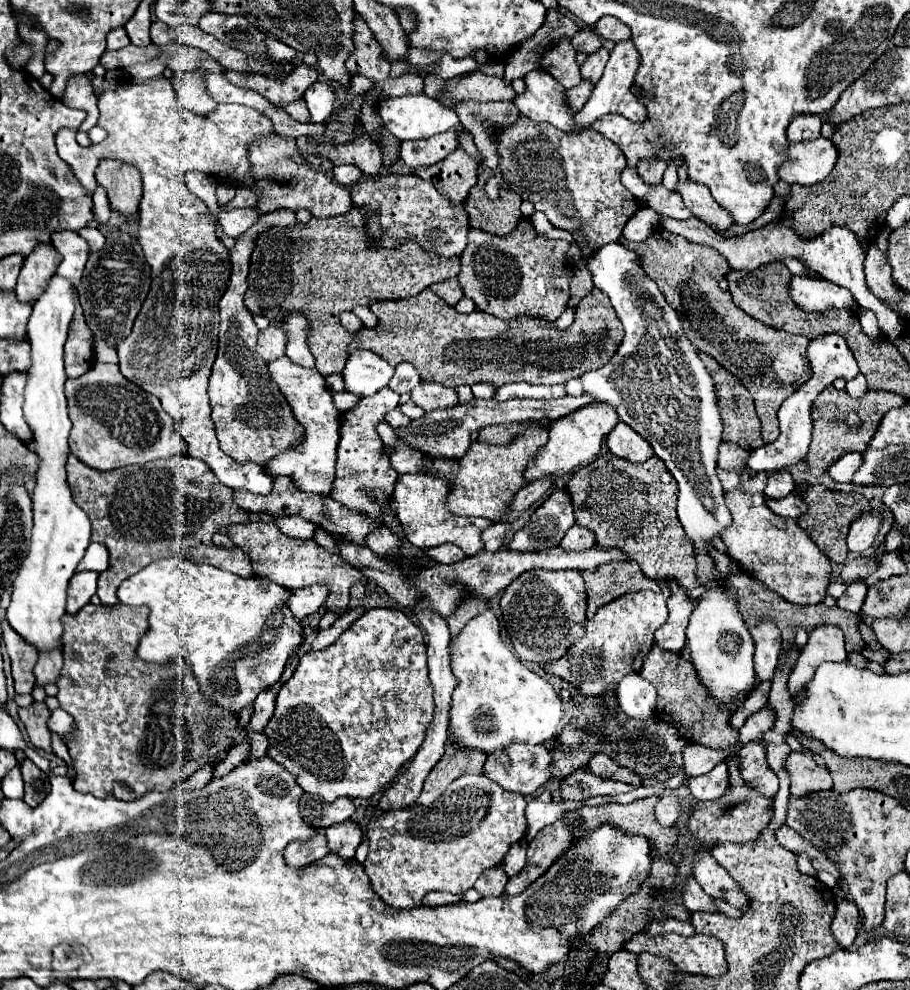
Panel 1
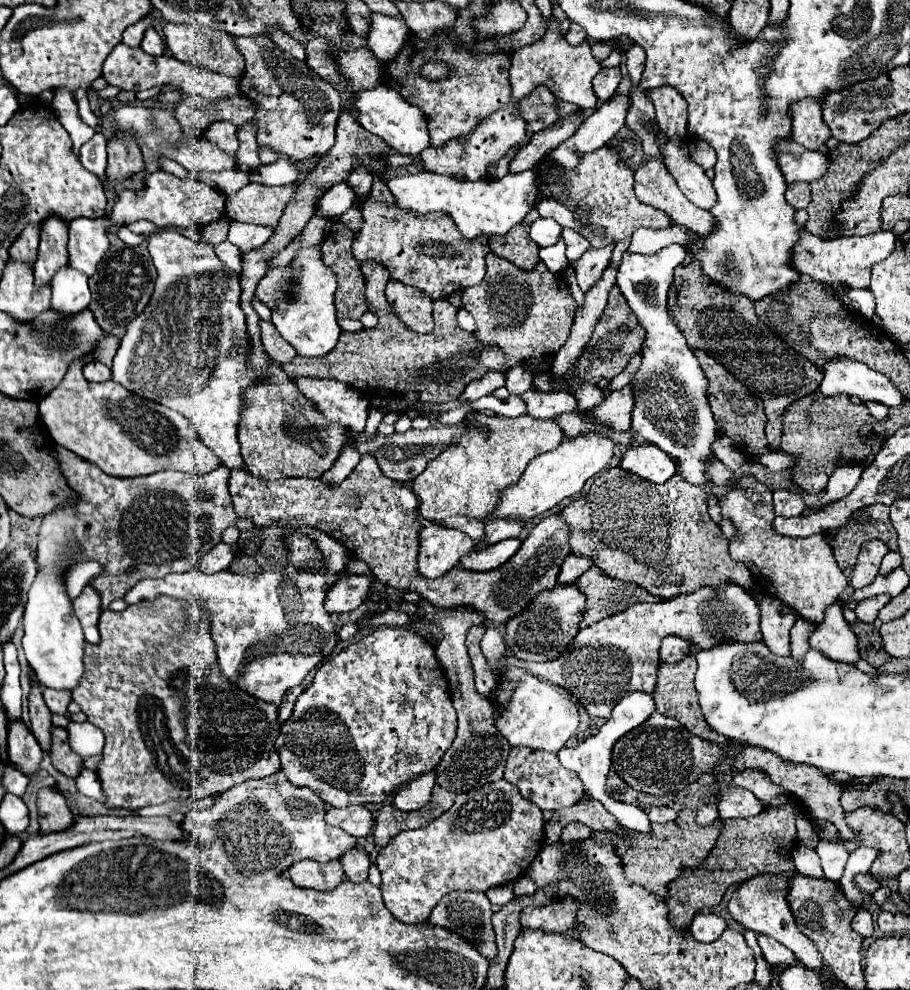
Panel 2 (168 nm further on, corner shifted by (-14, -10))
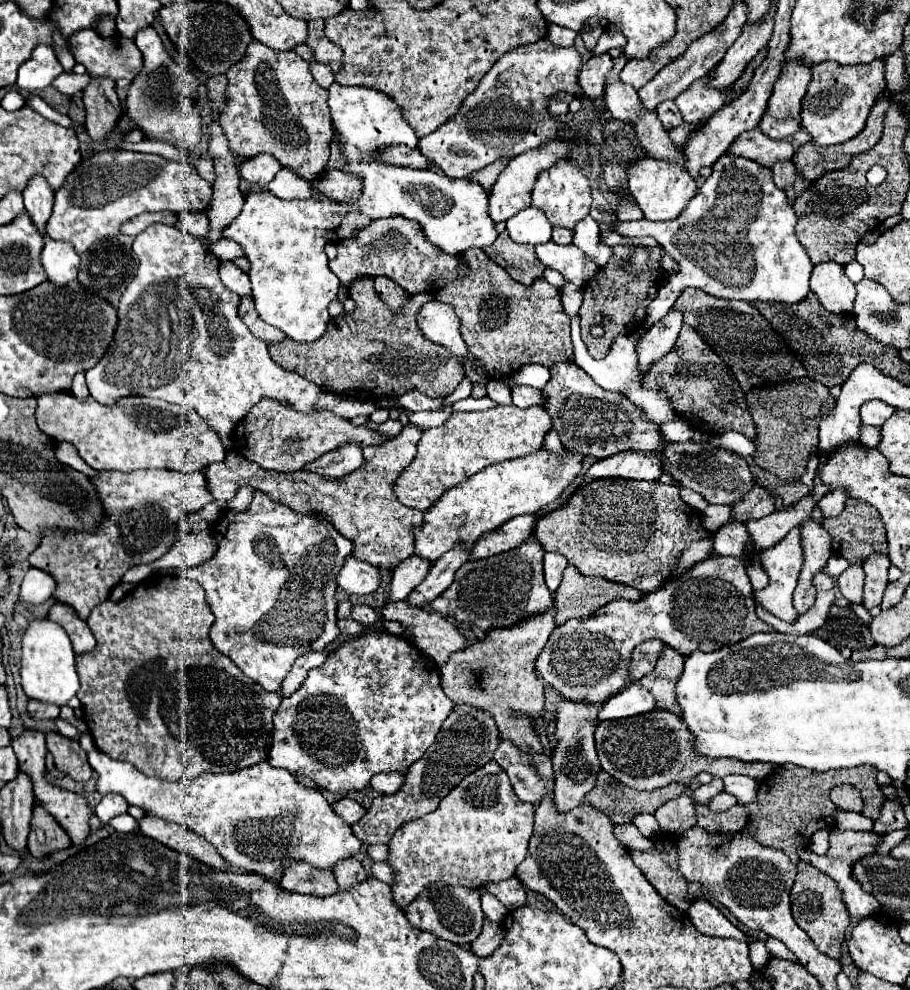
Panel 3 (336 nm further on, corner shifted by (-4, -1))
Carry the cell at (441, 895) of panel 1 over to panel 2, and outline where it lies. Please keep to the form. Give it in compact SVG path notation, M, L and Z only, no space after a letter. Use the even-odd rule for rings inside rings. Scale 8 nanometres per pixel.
M457 891L457 893L445 895L435 905L435 909L431 911L431 915L429 915L427 921L433 923L433 925L439 925L439 927L445 927L445 929L451 929L451 931L459 933L467 941L475 943L475 947L479 947L479 953L483 957L487 957L489 961L493 961L497 957L497 945L495 945L491 915L493 915L491 903L485 897L485 893L463 893L463 891Z

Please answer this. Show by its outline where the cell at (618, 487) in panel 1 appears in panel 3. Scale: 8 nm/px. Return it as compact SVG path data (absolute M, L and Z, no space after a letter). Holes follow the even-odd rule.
M601 480L589 482L581 486L567 504L551 510L537 522L535 536L541 542L545 552L555 552L567 558L581 574L599 576L611 582L621 582L625 586L637 588L645 594L661 588L661 578L669 574L673 562L677 562L677 554L685 550L697 538L705 538L709 534L701 526L701 512L687 506L679 496L679 486L653 482L637 482L637 480Z

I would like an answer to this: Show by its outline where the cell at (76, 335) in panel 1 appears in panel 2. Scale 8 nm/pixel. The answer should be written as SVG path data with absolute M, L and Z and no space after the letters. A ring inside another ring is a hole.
M87 363L83 367L83 375L87 381L95 381L95 383L111 379L111 371L103 363Z

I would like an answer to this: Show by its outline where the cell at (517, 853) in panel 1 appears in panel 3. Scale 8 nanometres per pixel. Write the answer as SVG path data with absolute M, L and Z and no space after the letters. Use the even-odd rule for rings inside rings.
M515 876L505 882L491 882L489 886L481 886L481 888L477 888L477 892L481 896L493 894L507 910L515 910L519 906L525 906L525 890Z

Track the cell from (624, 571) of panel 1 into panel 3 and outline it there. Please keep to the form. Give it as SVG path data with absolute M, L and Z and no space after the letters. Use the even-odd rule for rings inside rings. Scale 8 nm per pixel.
M567 566L563 572L563 580L559 584L559 588L553 592L553 606L555 606L555 624L565 624L571 618L589 618L595 610L599 610L601 606L625 598L625 600L639 600L643 594L639 590L633 590L629 586L621 586L617 582L609 582L605 578L589 578L583 574L577 574L577 570L573 570L573 566Z

